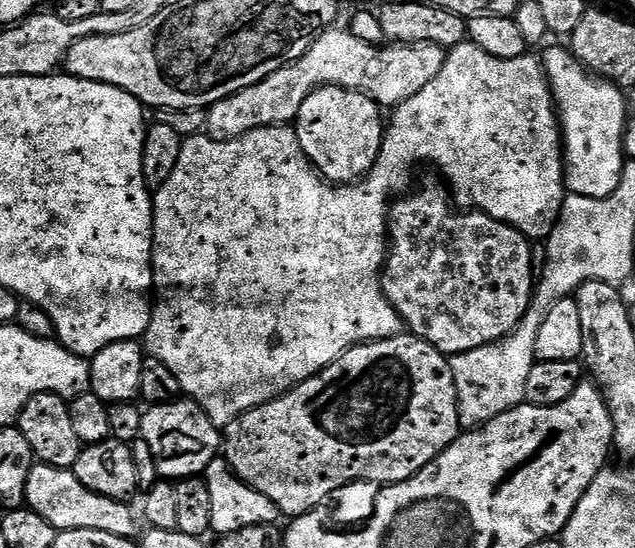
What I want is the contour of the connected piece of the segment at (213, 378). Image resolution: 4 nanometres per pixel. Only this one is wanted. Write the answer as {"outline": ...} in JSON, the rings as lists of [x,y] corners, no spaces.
{"outline":[[[485,49],[463,50],[452,50],[445,65],[441,65],[441,73],[437,73],[437,77],[433,77],[433,81],[429,81],[429,85],[425,85],[425,89],[421,89],[417,97],[409,97],[409,101],[400,103],[390,112],[389,126],[384,130],[383,144],[377,161],[370,173],[364,175],[358,183],[328,183],[305,157],[301,141],[297,141],[297,133],[291,125],[258,127],[235,139],[217,139],[207,133],[184,138],[181,157],[177,157],[177,165],[173,168],[173,177],[169,177],[169,181],[165,181],[165,185],[157,188],[153,195],[155,228],[151,264],[155,267],[153,291],[157,298],[153,303],[145,347],[150,358],[161,361],[161,365],[166,365],[173,377],[177,377],[180,392],[198,403],[215,427],[226,429],[238,415],[265,405],[271,399],[290,391],[298,383],[312,379],[318,371],[333,365],[333,361],[342,357],[349,348],[358,347],[360,343],[369,343],[372,339],[388,339],[404,330],[403,320],[399,318],[397,309],[389,305],[385,297],[381,276],[383,262],[387,260],[389,208],[396,197],[402,196],[412,186],[411,170],[418,163],[432,163],[433,166],[439,167],[438,174],[445,180],[452,200],[460,208],[474,209],[499,219],[511,227],[516,227],[532,241],[545,241],[553,233],[565,198],[563,133],[559,125],[555,97],[551,93],[547,75],[543,72],[542,58],[538,54],[528,53],[521,57],[502,59],[489,57]]]}

